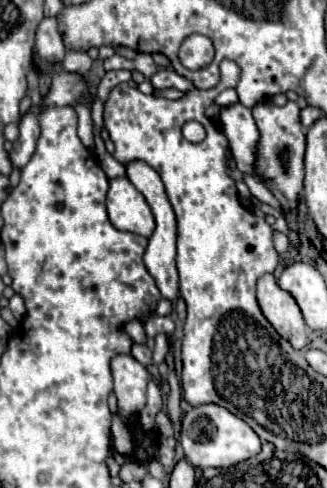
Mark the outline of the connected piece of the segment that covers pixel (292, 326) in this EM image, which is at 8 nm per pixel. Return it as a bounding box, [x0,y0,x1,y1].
[256,274,308,350]

